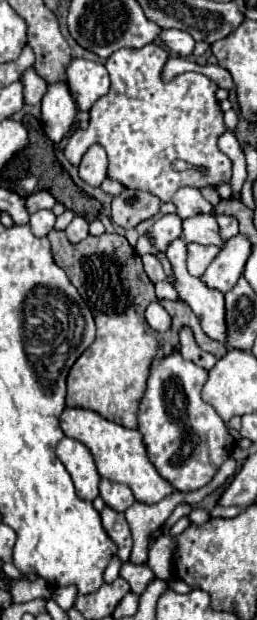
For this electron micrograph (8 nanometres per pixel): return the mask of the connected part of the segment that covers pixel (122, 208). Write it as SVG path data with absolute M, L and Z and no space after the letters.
M124 190L112 200L112 220L122 228L134 228L142 220L152 218L160 212L160 200L142 190Z

